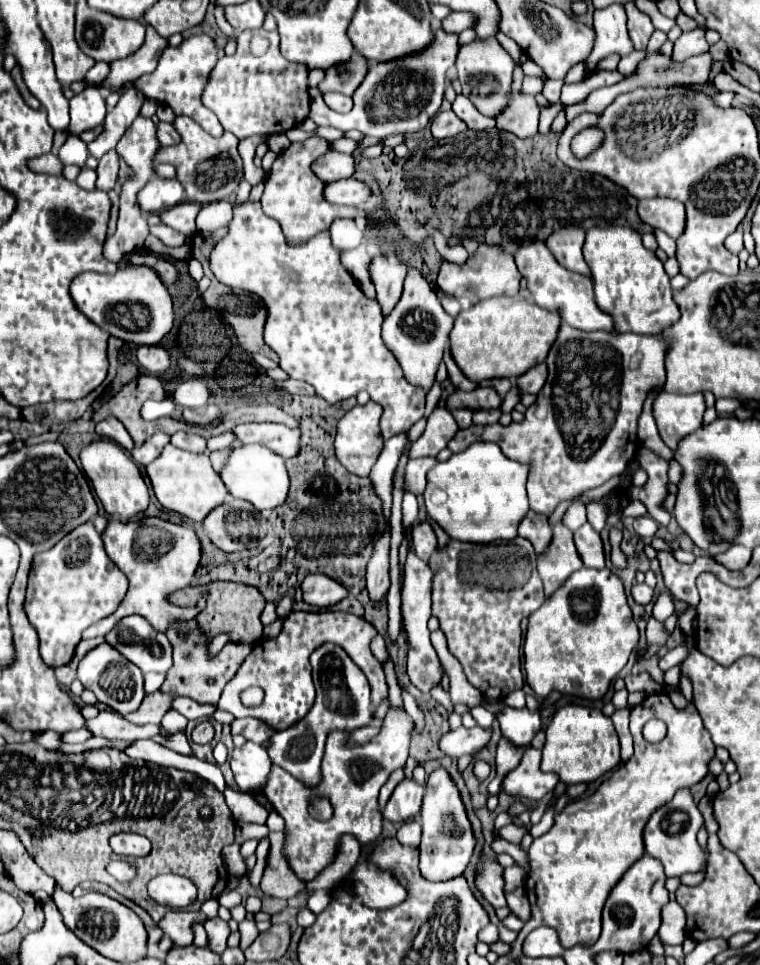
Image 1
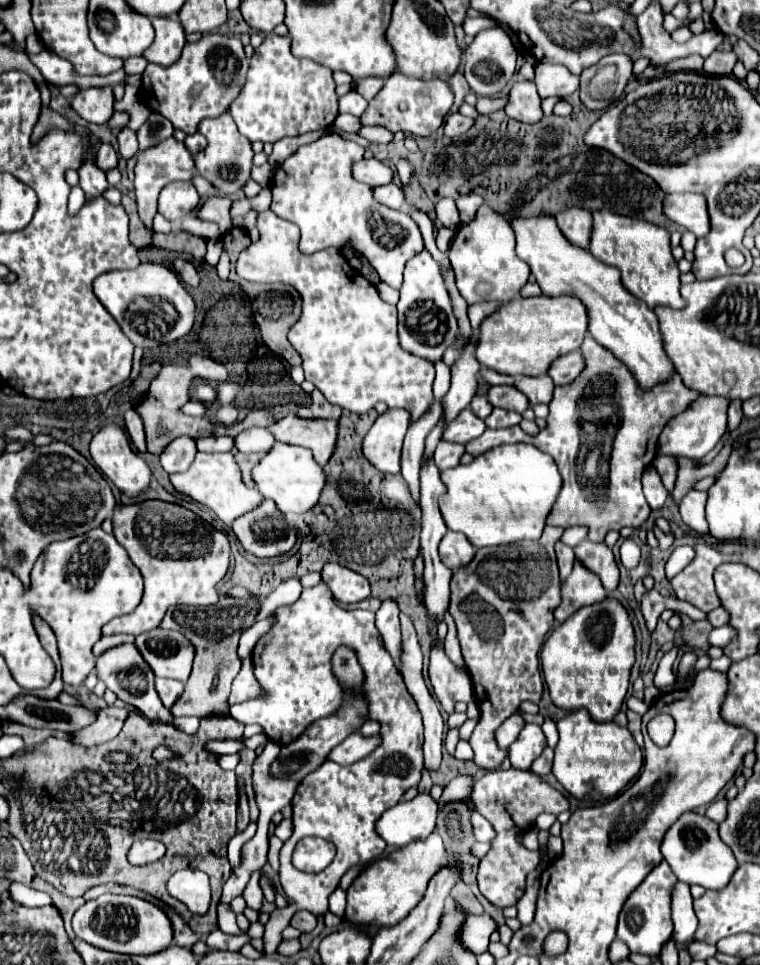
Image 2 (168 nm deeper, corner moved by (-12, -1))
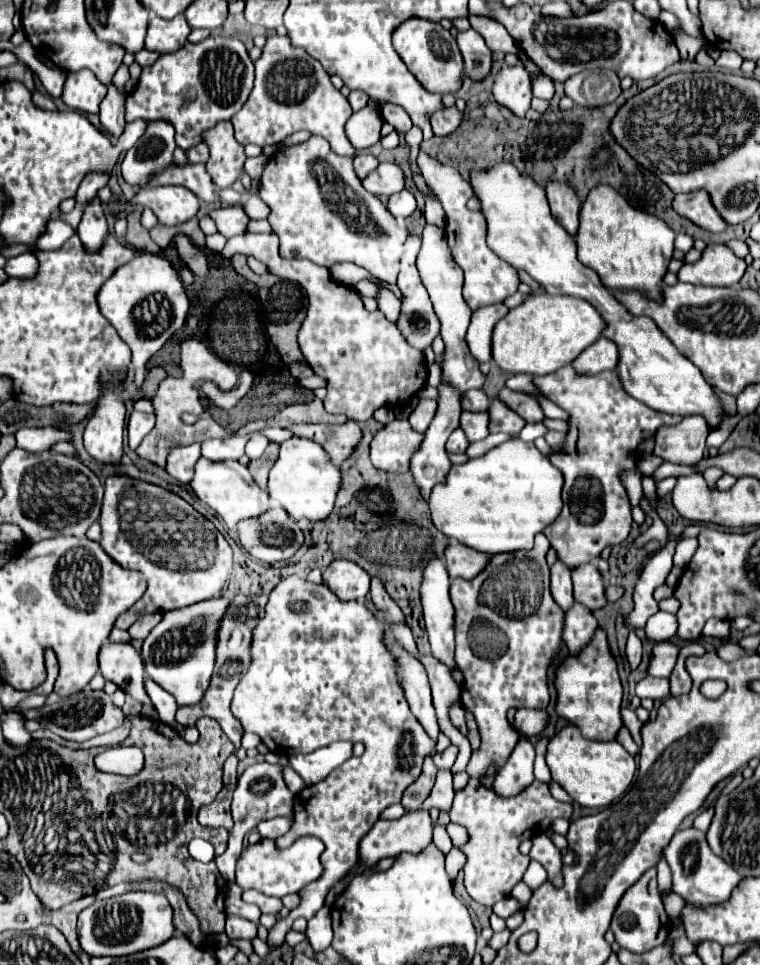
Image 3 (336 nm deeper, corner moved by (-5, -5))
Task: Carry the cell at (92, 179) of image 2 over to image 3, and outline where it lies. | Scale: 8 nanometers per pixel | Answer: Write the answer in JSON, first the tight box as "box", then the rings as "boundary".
{"box":[77,197,109,253],"boundary":[[[95,197],[87,205],[83,205],[83,217],[77,227],[77,235],[81,237],[85,249],[89,253],[93,253],[101,247],[103,239],[107,237],[107,231],[109,231],[109,227],[107,227],[103,205],[101,205],[99,197]]]}

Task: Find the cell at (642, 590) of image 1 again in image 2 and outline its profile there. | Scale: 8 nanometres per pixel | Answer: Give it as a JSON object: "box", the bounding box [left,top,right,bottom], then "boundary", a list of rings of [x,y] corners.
{"box":[640,589,708,633],"boundary":[[[652,589],[652,591],[648,591],[648,595],[642,597],[642,605],[640,605],[640,611],[644,615],[644,621],[646,621],[646,627],[648,627],[650,633],[656,629],[656,621],[658,621],[660,613],[664,609],[671,609],[675,612],[686,614],[692,621],[706,621],[708,619],[708,615],[694,605],[674,599],[674,597],[660,595],[660,593],[656,593]]]}

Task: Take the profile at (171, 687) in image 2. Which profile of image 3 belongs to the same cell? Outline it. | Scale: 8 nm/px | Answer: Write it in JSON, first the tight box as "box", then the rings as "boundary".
{"box":[145,679,177,725],"boundary":[[[145,679],[145,691],[149,695],[149,699],[153,701],[157,715],[163,723],[167,725],[175,725],[175,711],[177,711],[177,701],[157,683],[153,683],[153,679]]]}

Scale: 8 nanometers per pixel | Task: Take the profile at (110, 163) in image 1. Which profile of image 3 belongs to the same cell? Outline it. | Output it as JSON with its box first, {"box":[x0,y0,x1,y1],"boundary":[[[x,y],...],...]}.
{"box":[99,85,125,139],"boundary":[[[109,85],[109,93],[105,95],[105,99],[103,99],[103,103],[101,103],[99,119],[101,119],[103,129],[105,129],[111,137],[115,137],[115,139],[123,133],[123,127],[125,127],[123,101],[125,101],[125,97],[123,97],[113,85]]]}

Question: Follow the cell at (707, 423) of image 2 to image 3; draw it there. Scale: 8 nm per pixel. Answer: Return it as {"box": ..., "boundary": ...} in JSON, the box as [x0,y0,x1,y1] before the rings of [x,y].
{"box":[653,415,709,465],"boundary":[[[701,415],[683,417],[681,423],[661,427],[655,433],[653,455],[677,465],[695,465],[703,457],[709,433],[709,425]]]}

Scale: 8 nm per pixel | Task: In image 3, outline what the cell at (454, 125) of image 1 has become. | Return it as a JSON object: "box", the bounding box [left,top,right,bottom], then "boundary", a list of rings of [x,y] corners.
{"box":[431,107,463,137],"boundary":[[[447,107],[445,111],[437,111],[431,115],[431,125],[433,125],[433,133],[437,137],[445,137],[451,135],[463,121],[463,115],[457,111],[457,107]]]}

